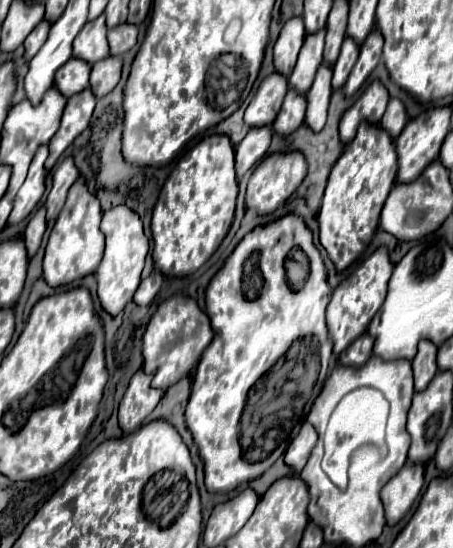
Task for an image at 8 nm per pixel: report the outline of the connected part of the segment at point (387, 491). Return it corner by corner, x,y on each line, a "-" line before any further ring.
409,462
395,474
381,490
381,500
385,506
385,520
395,526
415,504
423,488
423,466
409,466

